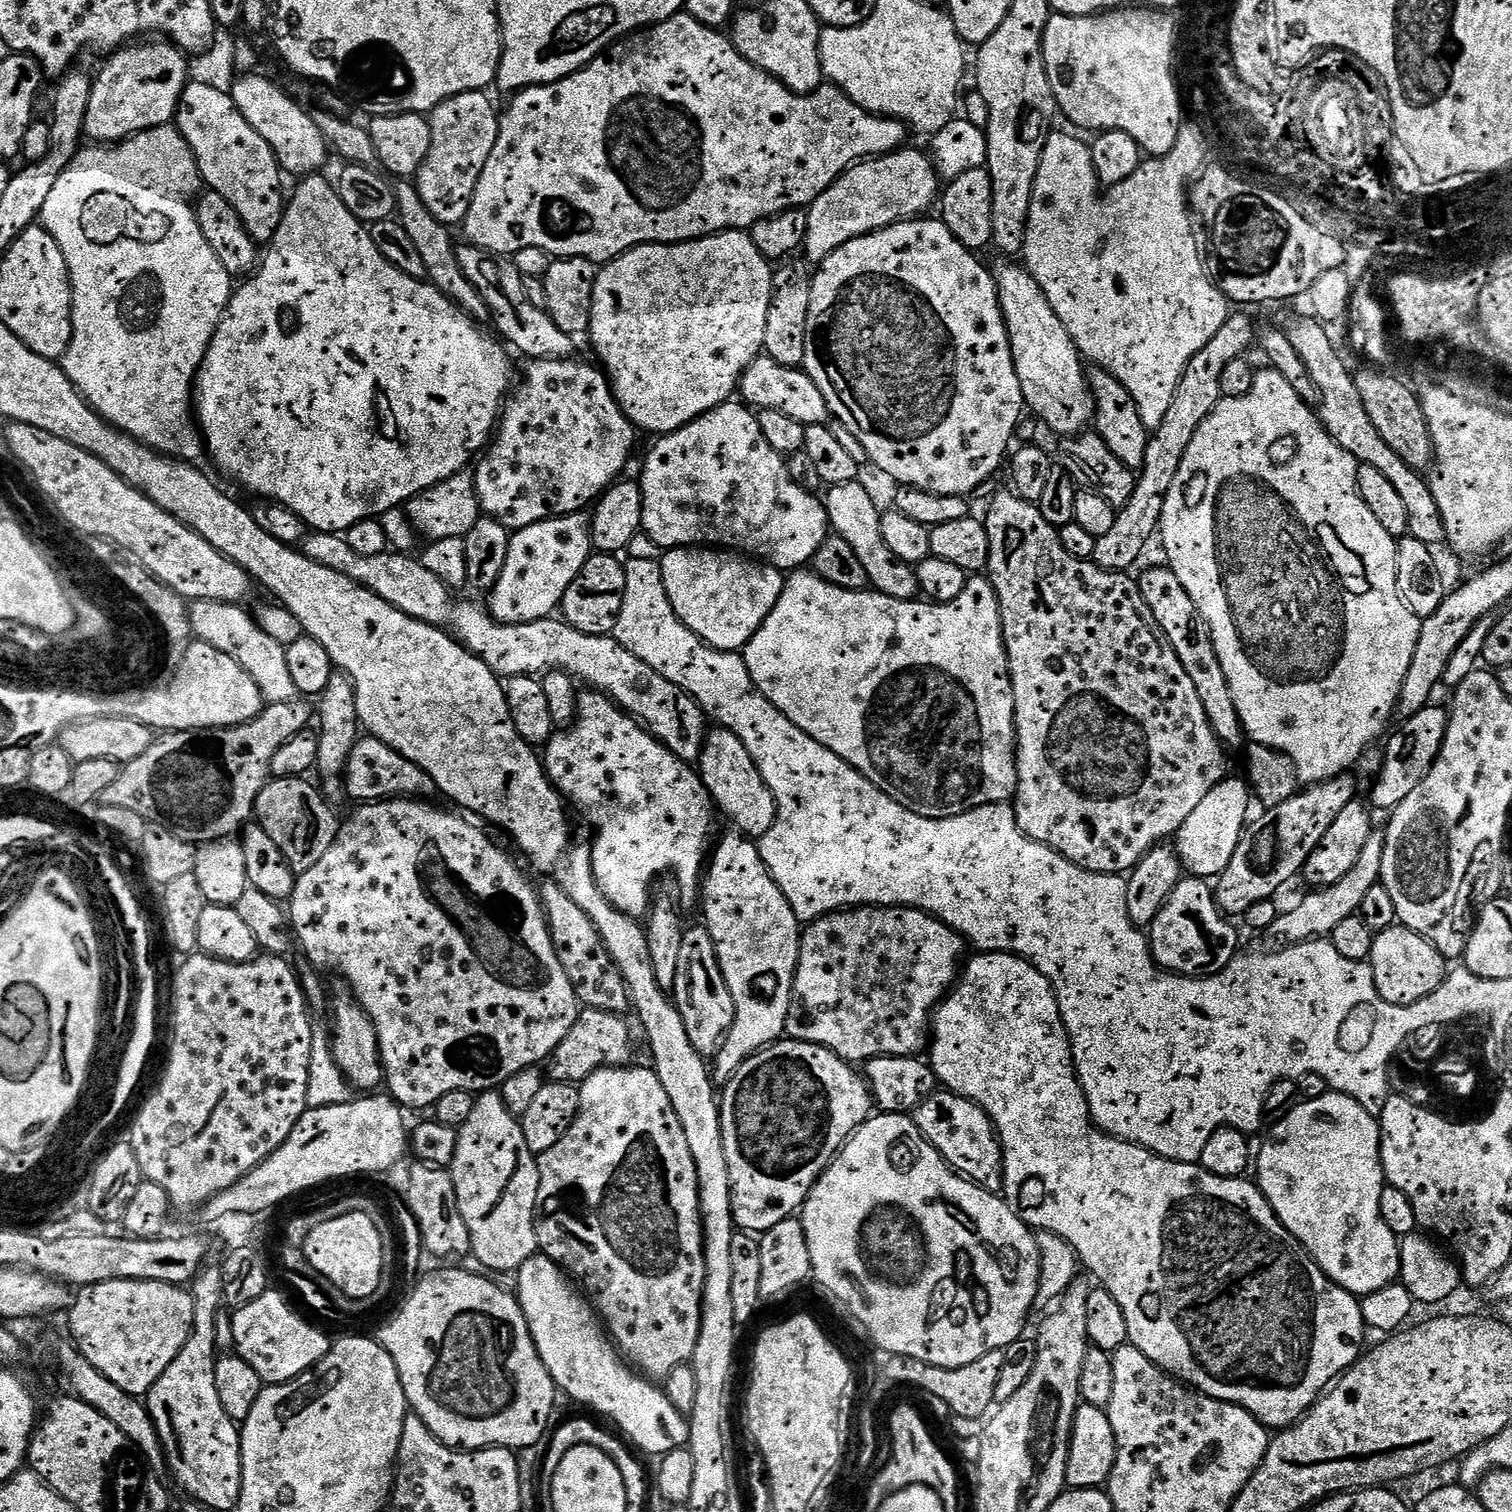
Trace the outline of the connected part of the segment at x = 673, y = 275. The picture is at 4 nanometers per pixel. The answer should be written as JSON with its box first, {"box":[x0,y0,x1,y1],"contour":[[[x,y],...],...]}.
{"box":[590,230,773,433],"contour":[[[744,230],[717,232],[715,236],[703,236],[701,240],[686,240],[682,244],[642,244],[638,248],[631,248],[629,252],[623,252],[621,256],[608,261],[597,271],[590,337],[592,336],[592,344],[596,347],[596,354],[601,360],[599,363],[607,375],[609,384],[612,385],[612,393],[616,395],[620,408],[633,428],[641,433],[673,432],[686,426],[691,420],[697,420],[710,409],[729,403],[733,399],[744,371],[764,350],[766,310],[770,310],[773,275],[773,265],[760,253],[758,246],[754,246],[751,235]]]}

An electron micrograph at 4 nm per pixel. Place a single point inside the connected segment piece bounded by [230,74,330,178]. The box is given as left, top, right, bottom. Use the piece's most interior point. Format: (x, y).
(290, 131)

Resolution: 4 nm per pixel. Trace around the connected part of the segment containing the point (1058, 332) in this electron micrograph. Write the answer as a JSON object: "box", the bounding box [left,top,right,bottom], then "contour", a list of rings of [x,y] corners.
{"box":[990,258,1096,438],"contour":[[[1000,258],[996,265],[991,265],[990,271],[996,280],[1000,309],[1008,328],[1014,366],[1027,411],[1033,412],[1041,425],[1044,423],[1063,438],[1083,433],[1093,423],[1096,407],[1088,389],[1085,361],[1066,326],[1062,326],[1042,286],[1038,286],[1023,263]]]}

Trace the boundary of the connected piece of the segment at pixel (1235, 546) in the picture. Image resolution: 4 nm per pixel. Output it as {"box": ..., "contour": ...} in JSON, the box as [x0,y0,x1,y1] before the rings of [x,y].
{"box":[1158,346,1421,785],"contour":[[[1259,346],[1245,348],[1243,358],[1257,371],[1254,386],[1241,396],[1223,397],[1202,426],[1198,426],[1182,458],[1182,466],[1178,466],[1178,474],[1174,474],[1170,494],[1166,494],[1158,540],[1164,543],[1167,567],[1178,574],[1178,582],[1182,582],[1186,594],[1190,594],[1190,602],[1194,602],[1206,626],[1210,626],[1216,657],[1218,662],[1222,662],[1222,674],[1226,674],[1230,698],[1234,698],[1234,710],[1238,710],[1245,737],[1251,743],[1264,744],[1289,756],[1300,776],[1301,785],[1321,784],[1352,770],[1360,755],[1380,735],[1385,735],[1384,727],[1398,708],[1402,682],[1406,678],[1406,670],[1410,670],[1410,658],[1414,658],[1414,646],[1418,646],[1421,617],[1415,616],[1405,606],[1396,585],[1397,541],[1385,530],[1382,522],[1374,518],[1370,506],[1366,506],[1358,494],[1356,457],[1342,450],[1342,446],[1330,438],[1320,424],[1319,415],[1300,397],[1294,386],[1290,386],[1282,374],[1269,370],[1272,363],[1266,350]]]}

